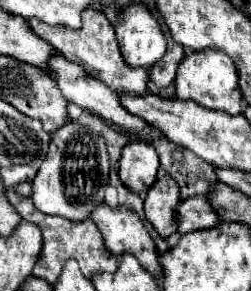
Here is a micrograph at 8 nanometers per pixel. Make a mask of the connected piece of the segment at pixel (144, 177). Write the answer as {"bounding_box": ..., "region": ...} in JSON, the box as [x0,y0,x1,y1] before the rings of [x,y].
{"bounding_box":[118,141,158,195],"region":[[[130,141],[120,155],[118,175],[120,181],[134,193],[144,195],[150,185],[156,181],[158,173],[158,153],[152,143],[146,141]]]}

